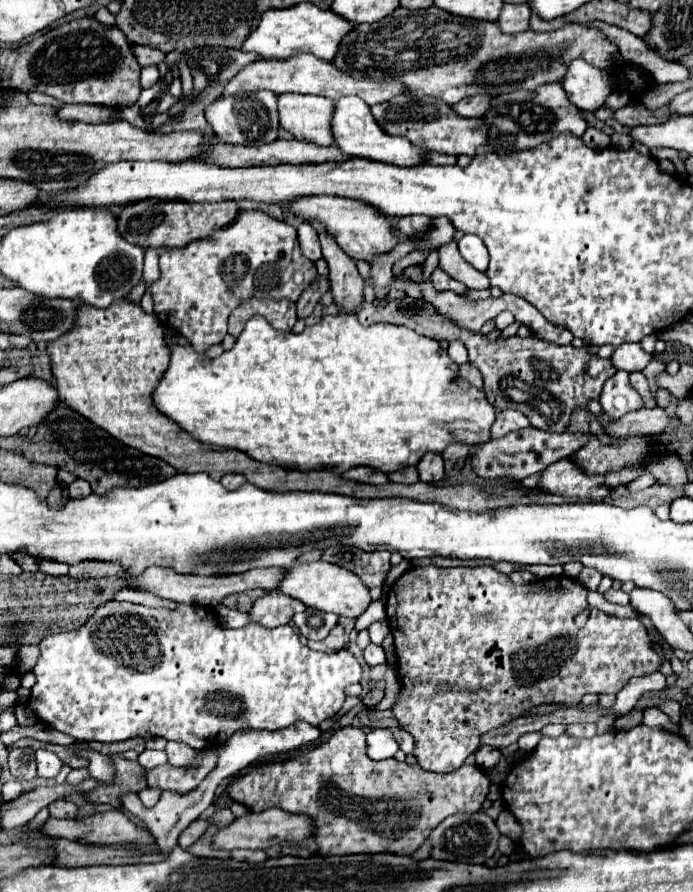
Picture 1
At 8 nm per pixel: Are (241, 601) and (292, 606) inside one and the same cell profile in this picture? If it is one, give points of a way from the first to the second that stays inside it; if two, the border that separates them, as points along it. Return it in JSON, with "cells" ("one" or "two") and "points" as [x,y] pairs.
{"cells":"two","points":[[249,613],[251,611],[251,608],[253,607],[253,604],[259,598],[262,598],[263,596],[269,594],[270,591]]}

